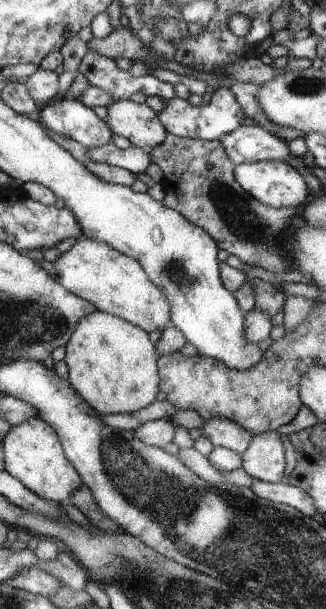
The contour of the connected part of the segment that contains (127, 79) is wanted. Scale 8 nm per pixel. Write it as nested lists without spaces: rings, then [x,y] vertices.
[[[87,51],[77,70],[88,80],[91,87],[95,87],[112,96],[116,100],[130,100],[135,92],[145,96],[159,96],[163,100],[171,100],[176,96],[174,88],[153,75],[140,77],[130,76],[127,71],[120,69],[110,58],[99,56]]]

